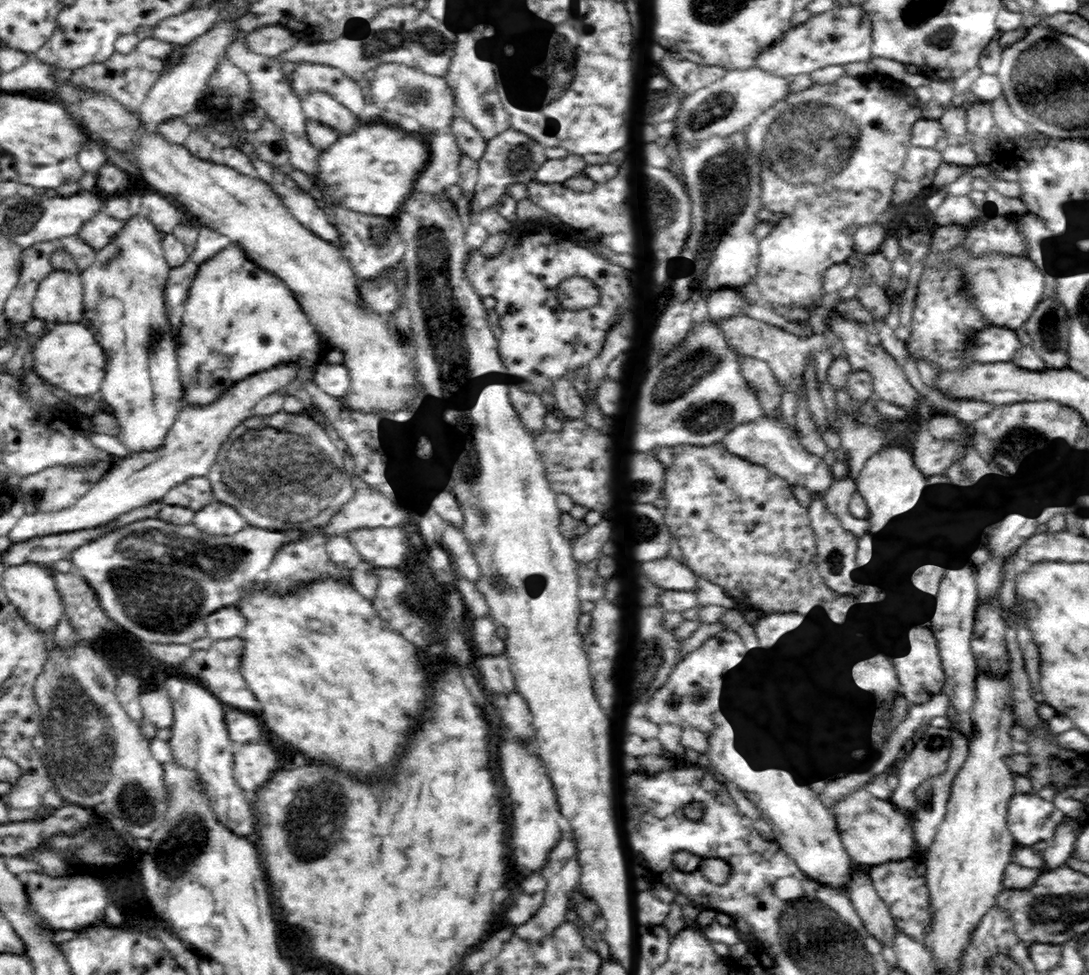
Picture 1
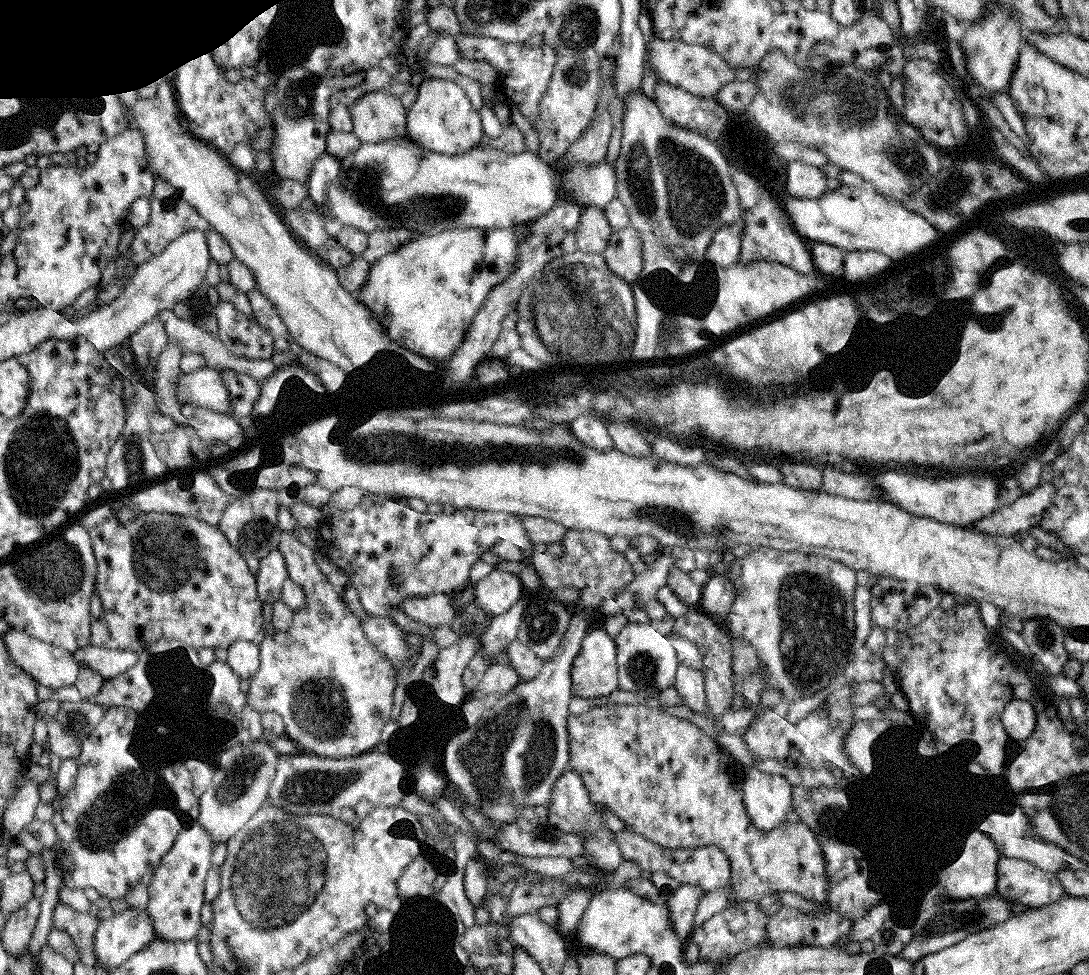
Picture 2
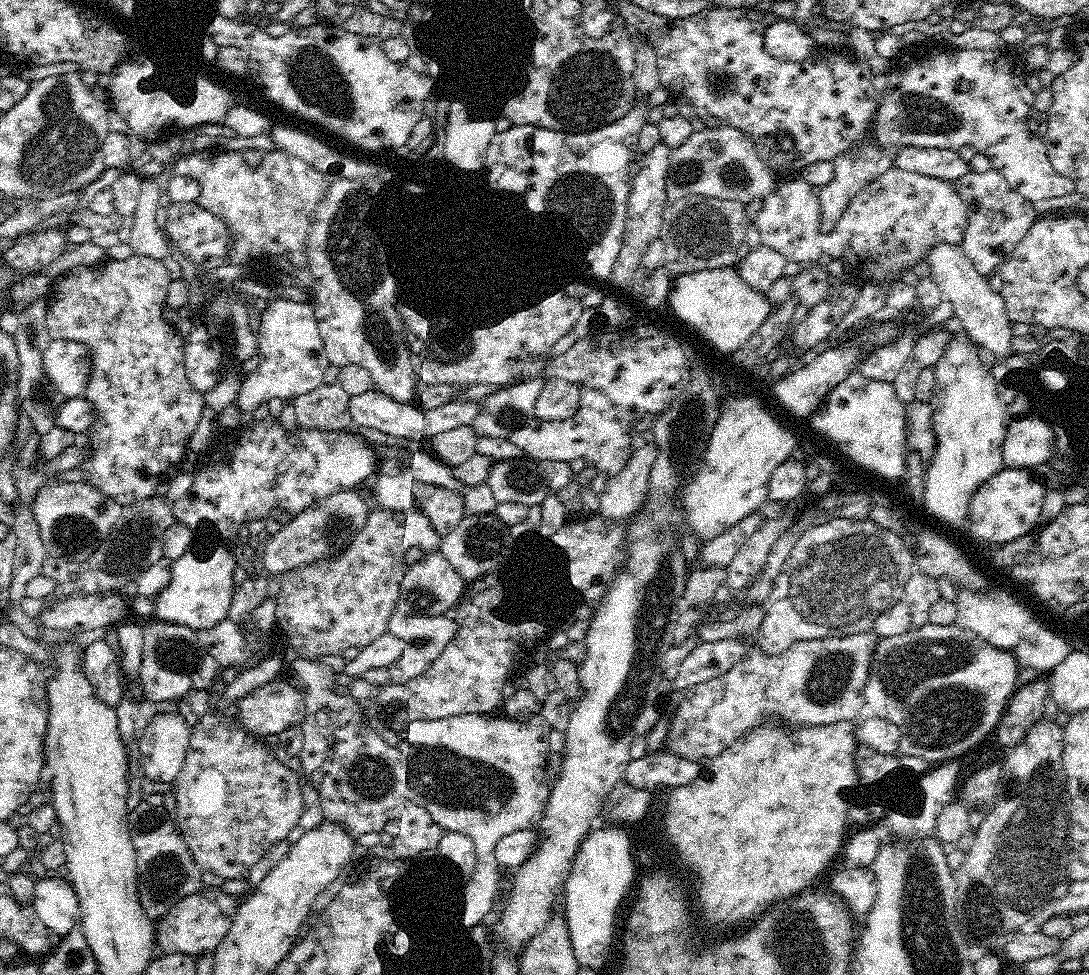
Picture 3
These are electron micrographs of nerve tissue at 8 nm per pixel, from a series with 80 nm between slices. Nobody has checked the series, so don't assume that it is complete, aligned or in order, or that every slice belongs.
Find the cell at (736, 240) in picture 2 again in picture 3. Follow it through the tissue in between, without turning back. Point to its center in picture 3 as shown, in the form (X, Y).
(883, 737)

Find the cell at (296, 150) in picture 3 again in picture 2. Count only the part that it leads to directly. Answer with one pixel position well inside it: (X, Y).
(239, 789)

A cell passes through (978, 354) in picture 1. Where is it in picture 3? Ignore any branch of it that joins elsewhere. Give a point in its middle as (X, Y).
(74, 415)

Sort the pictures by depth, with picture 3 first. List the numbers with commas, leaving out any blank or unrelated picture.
3, 1, 2

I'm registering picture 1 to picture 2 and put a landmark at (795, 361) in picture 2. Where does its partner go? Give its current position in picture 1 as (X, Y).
(384, 691)

